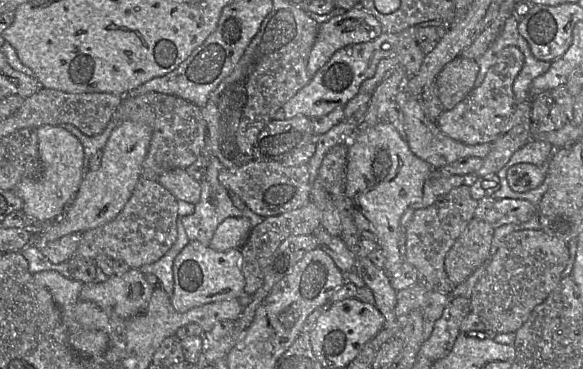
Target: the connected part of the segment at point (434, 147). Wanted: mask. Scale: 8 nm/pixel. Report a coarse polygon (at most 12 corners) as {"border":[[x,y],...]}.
{"border":[[404,89],[394,100],[406,141],[433,169],[465,157],[484,159],[491,143],[468,145],[443,134],[420,100]]}

